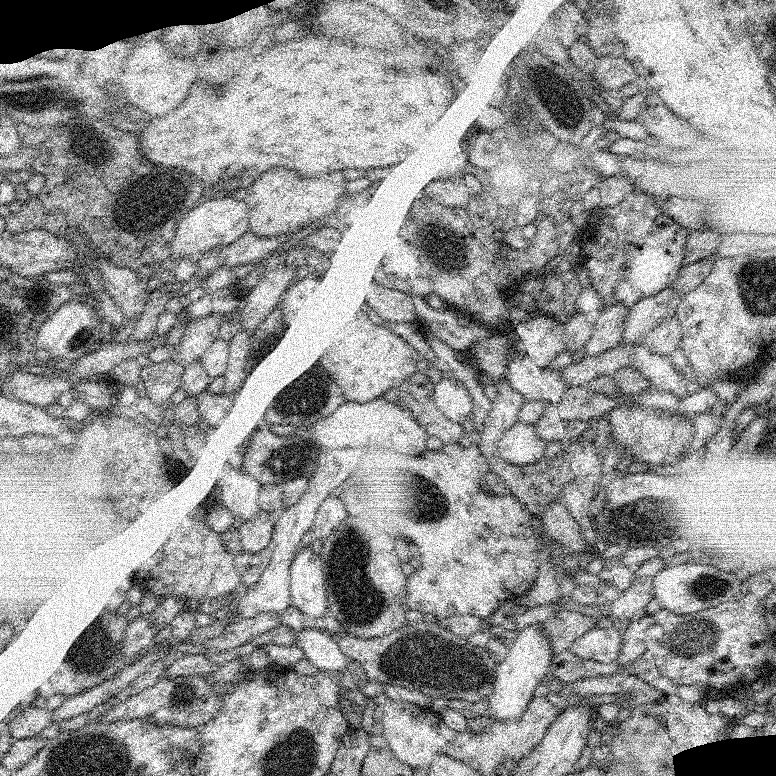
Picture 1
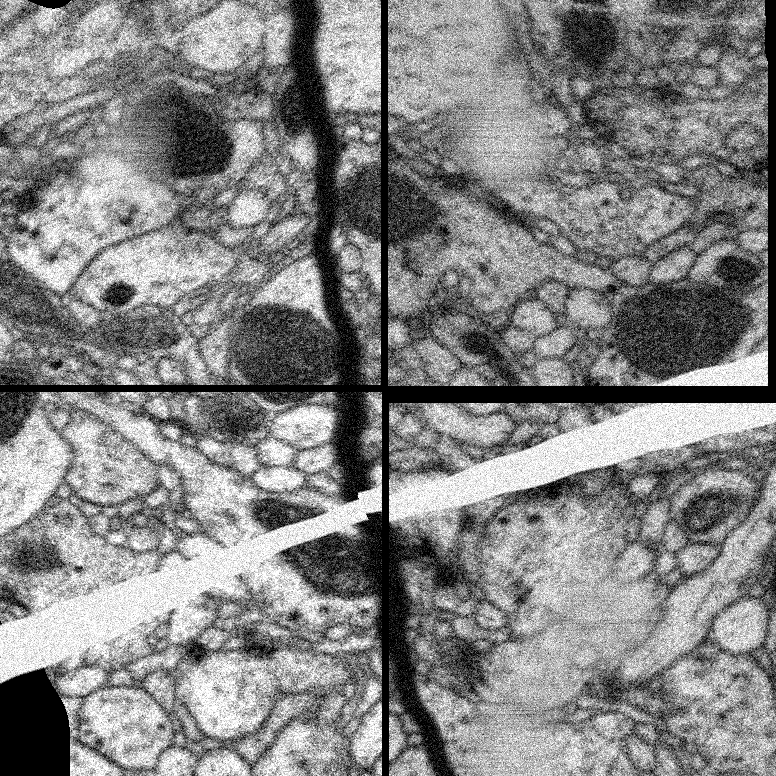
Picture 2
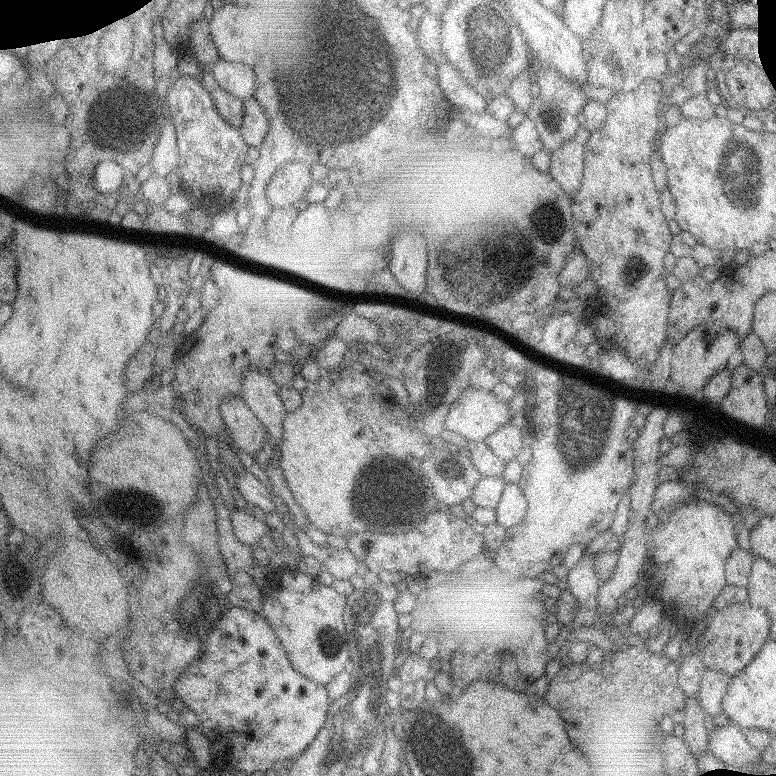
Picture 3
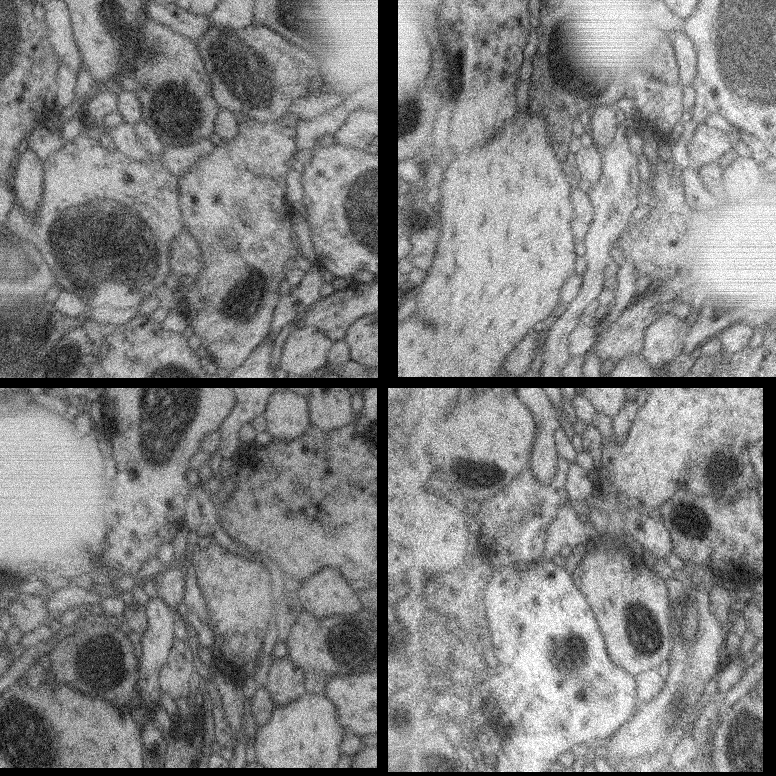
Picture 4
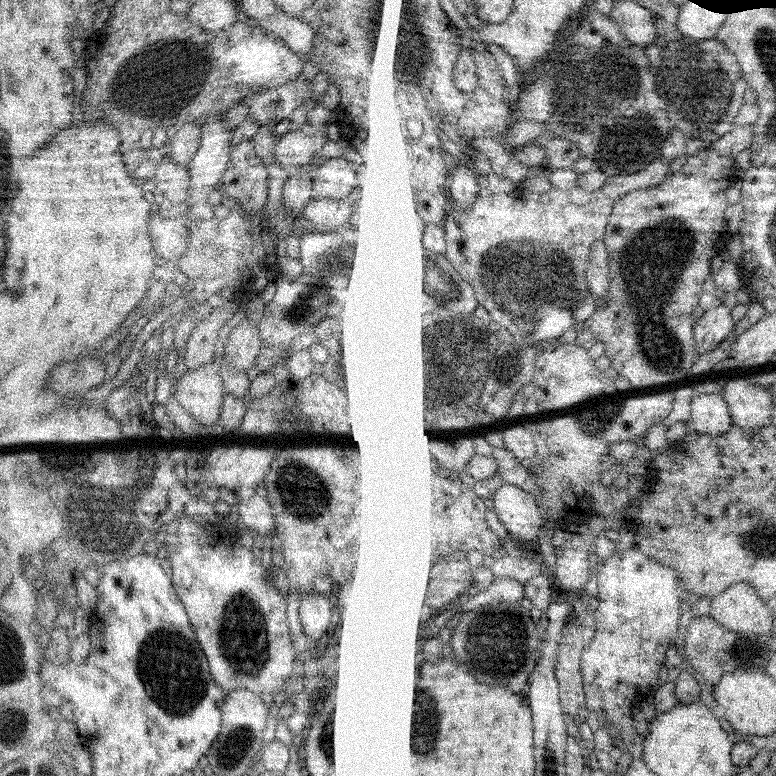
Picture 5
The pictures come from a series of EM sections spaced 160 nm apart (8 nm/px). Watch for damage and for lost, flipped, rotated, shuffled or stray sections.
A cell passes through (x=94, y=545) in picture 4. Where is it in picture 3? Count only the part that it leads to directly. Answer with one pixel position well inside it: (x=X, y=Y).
(x=513, y=508)

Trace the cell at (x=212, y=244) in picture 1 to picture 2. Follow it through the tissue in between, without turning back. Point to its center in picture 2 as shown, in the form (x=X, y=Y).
(x=248, y=210)

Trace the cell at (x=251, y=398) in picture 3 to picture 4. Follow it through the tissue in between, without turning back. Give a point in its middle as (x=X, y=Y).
(x=667, y=336)

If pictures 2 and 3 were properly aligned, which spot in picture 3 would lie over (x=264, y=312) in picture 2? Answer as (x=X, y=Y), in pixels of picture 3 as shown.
(x=349, y=516)

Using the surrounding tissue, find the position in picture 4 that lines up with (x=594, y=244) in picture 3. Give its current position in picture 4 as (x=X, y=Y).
(x=211, y=252)

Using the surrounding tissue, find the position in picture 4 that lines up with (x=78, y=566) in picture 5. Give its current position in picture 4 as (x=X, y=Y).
(x=480, y=570)

